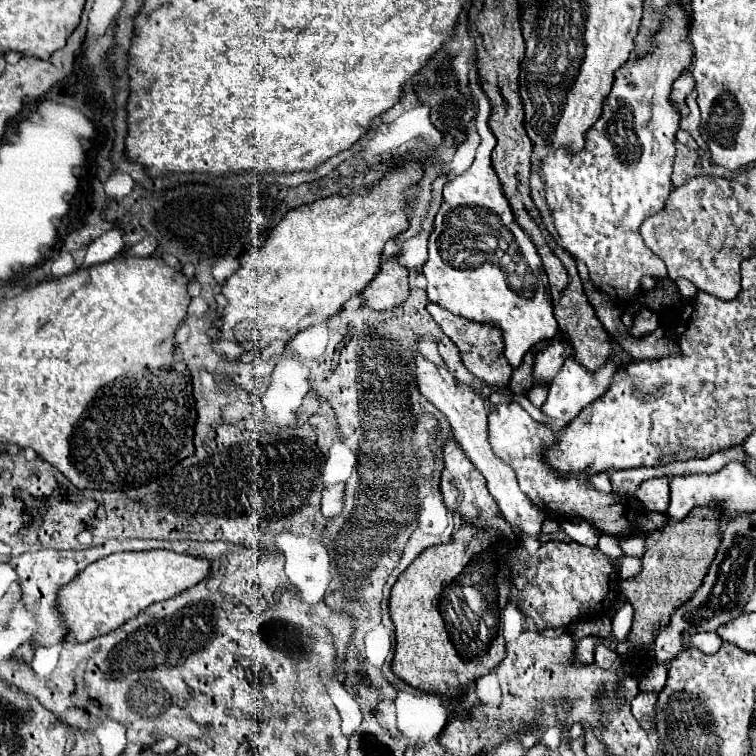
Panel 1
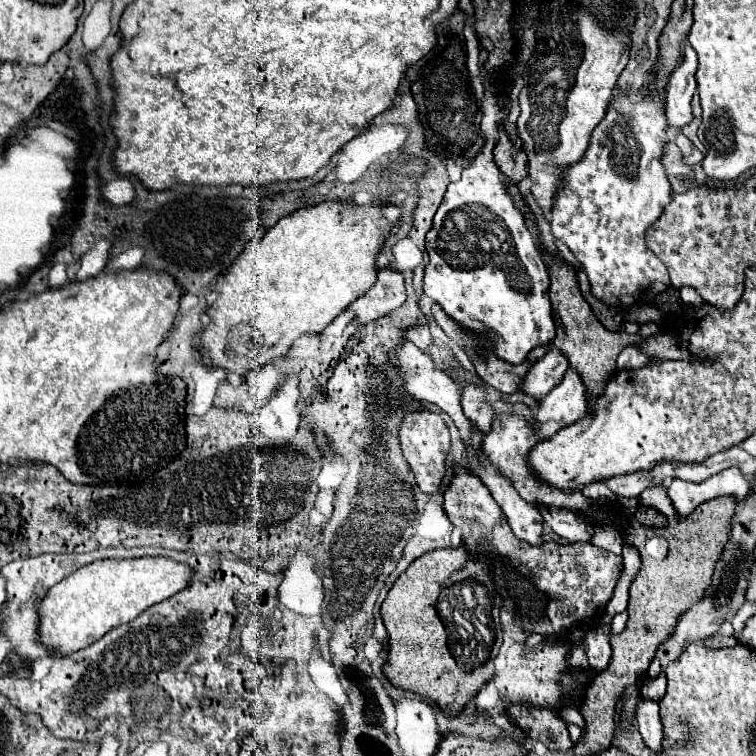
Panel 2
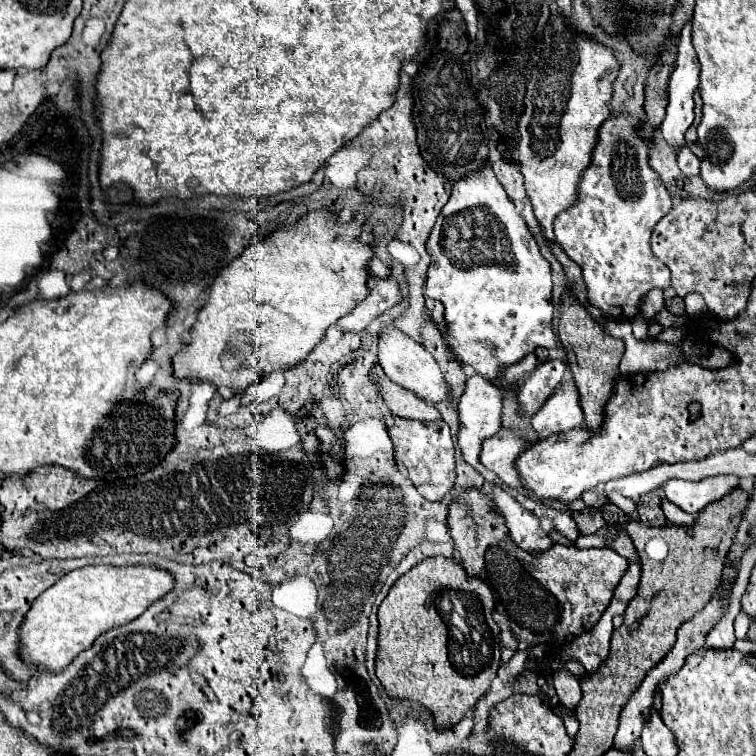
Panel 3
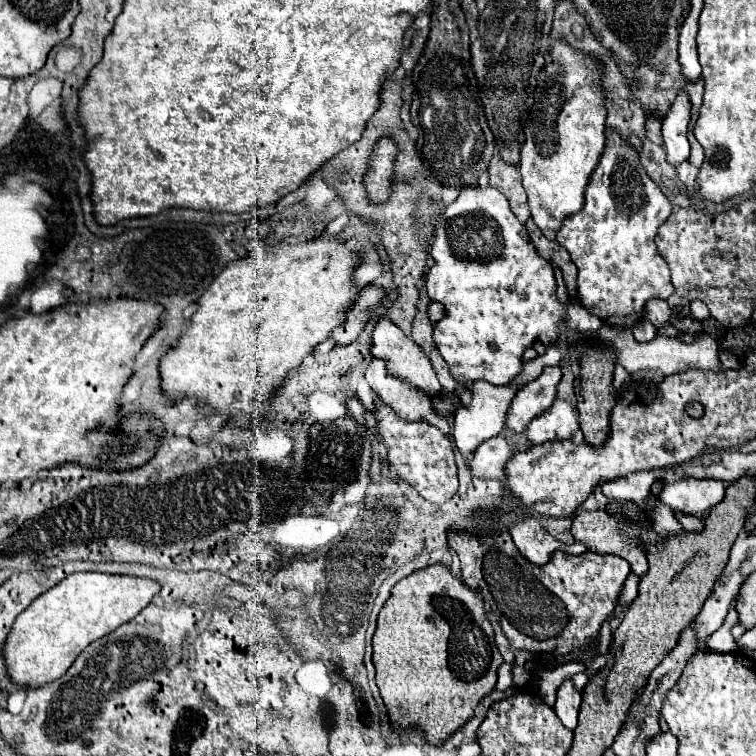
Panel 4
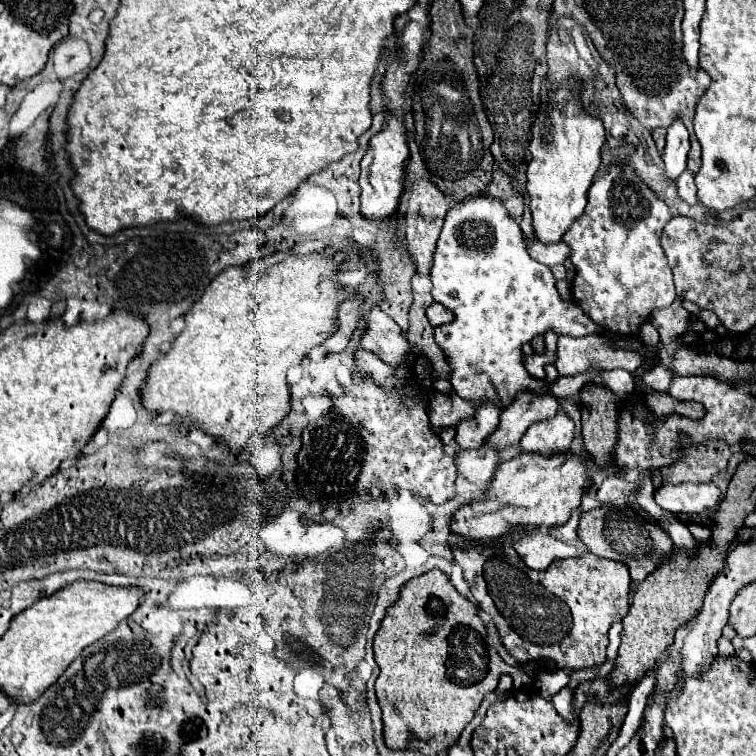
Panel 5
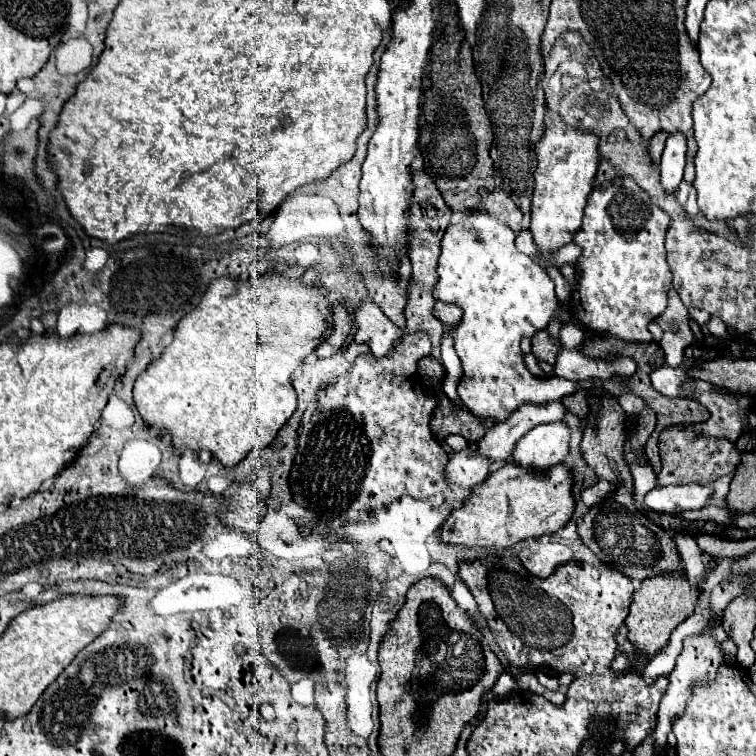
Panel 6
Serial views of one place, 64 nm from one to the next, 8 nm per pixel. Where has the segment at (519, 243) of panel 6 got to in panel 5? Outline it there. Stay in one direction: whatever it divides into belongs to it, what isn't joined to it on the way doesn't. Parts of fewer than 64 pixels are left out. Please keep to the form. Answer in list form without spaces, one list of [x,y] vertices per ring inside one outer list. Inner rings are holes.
[[[524,238],[524,244],[530,252],[530,256],[542,264],[546,264],[548,268],[556,266],[556,264],[564,264],[568,258],[570,258],[570,248],[566,242],[560,242],[560,244],[542,244],[538,240],[530,240],[530,238]]]

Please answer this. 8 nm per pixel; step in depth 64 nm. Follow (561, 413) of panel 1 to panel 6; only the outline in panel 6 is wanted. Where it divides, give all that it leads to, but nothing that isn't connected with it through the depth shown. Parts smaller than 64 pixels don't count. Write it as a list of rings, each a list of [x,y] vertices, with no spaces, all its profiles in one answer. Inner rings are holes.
[[[566,422],[540,424],[518,440],[512,458],[508,462],[520,464],[522,468],[546,472],[548,468],[562,464],[566,460],[568,440],[570,428],[566,426]]]

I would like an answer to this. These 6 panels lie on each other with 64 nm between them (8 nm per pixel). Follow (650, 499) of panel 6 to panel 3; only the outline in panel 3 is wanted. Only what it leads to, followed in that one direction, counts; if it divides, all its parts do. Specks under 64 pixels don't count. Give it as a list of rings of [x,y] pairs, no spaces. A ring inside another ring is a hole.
[[[714,476],[700,482],[690,480],[668,480],[664,484],[664,498],[684,512],[700,514],[702,508],[720,500],[730,488],[738,484],[736,476]]]

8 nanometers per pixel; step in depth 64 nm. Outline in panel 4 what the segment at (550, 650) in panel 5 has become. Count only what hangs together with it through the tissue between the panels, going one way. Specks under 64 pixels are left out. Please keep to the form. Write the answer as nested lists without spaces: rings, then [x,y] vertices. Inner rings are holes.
[[[508,532],[500,536],[472,536],[472,534],[450,534],[448,546],[458,554],[462,564],[462,580],[464,584],[478,592],[490,606],[494,614],[500,616],[500,626],[514,650],[528,650],[532,654],[548,652],[554,656],[566,654],[582,654],[592,652],[600,628],[606,620],[612,618],[618,596],[622,594],[624,582],[630,574],[630,564],[618,556],[600,556],[594,552],[584,552],[580,556],[568,556],[562,552],[554,552],[548,564],[534,566],[530,564],[514,546]]]

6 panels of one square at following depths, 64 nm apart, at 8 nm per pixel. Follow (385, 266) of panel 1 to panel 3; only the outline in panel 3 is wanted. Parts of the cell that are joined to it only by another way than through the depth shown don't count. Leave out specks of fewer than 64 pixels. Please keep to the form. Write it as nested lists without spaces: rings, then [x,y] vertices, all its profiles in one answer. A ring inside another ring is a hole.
[[[370,278],[366,298],[352,310],[352,314],[344,316],[338,324],[342,332],[362,332],[378,314],[396,306],[400,302],[398,286],[390,278]]]

